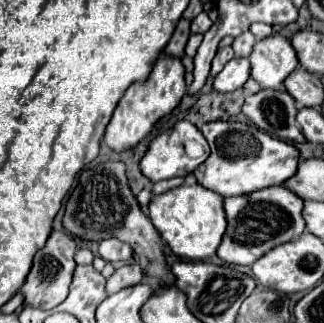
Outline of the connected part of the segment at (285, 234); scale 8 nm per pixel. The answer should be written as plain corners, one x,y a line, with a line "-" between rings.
284,185
266,187
248,195
226,197
224,209
228,219
228,229
224,233
222,245
218,247
218,257
234,265
252,265
256,259
260,259
276,245
300,237
306,227
306,221
302,217
302,207
304,201

